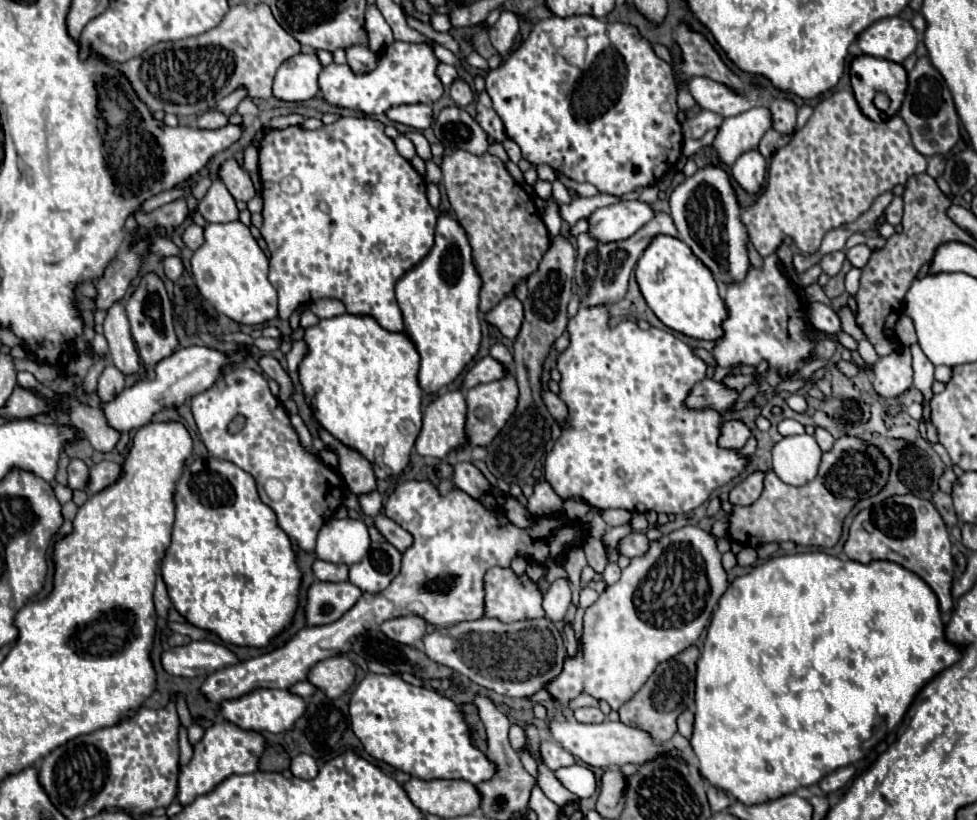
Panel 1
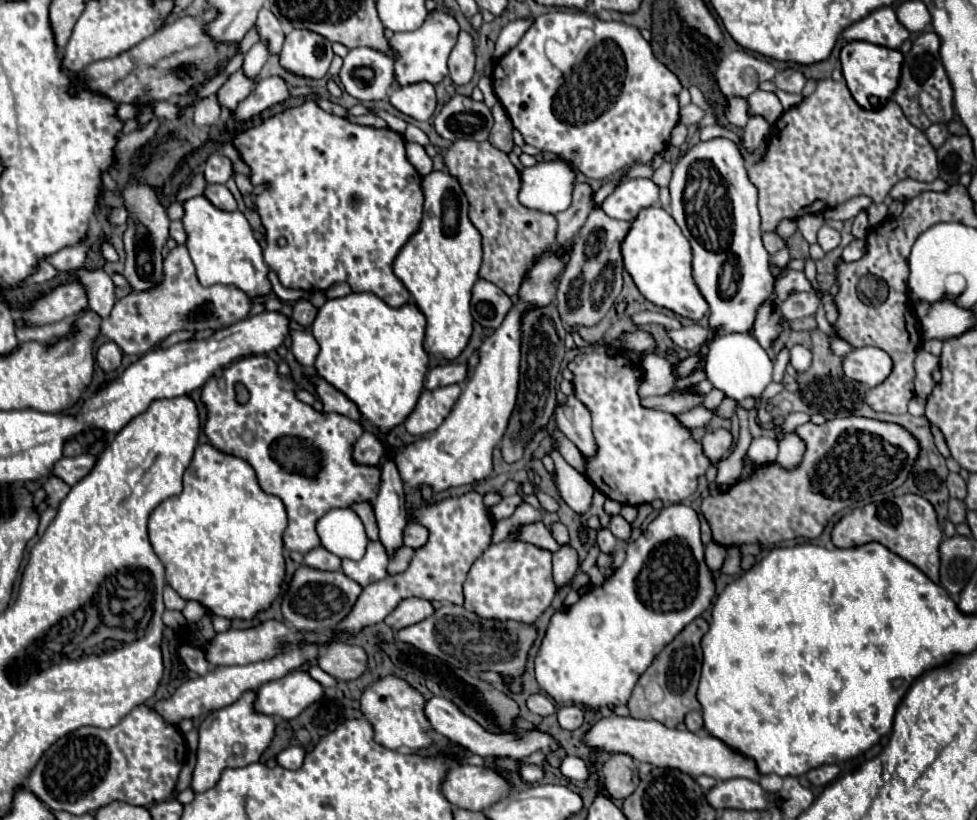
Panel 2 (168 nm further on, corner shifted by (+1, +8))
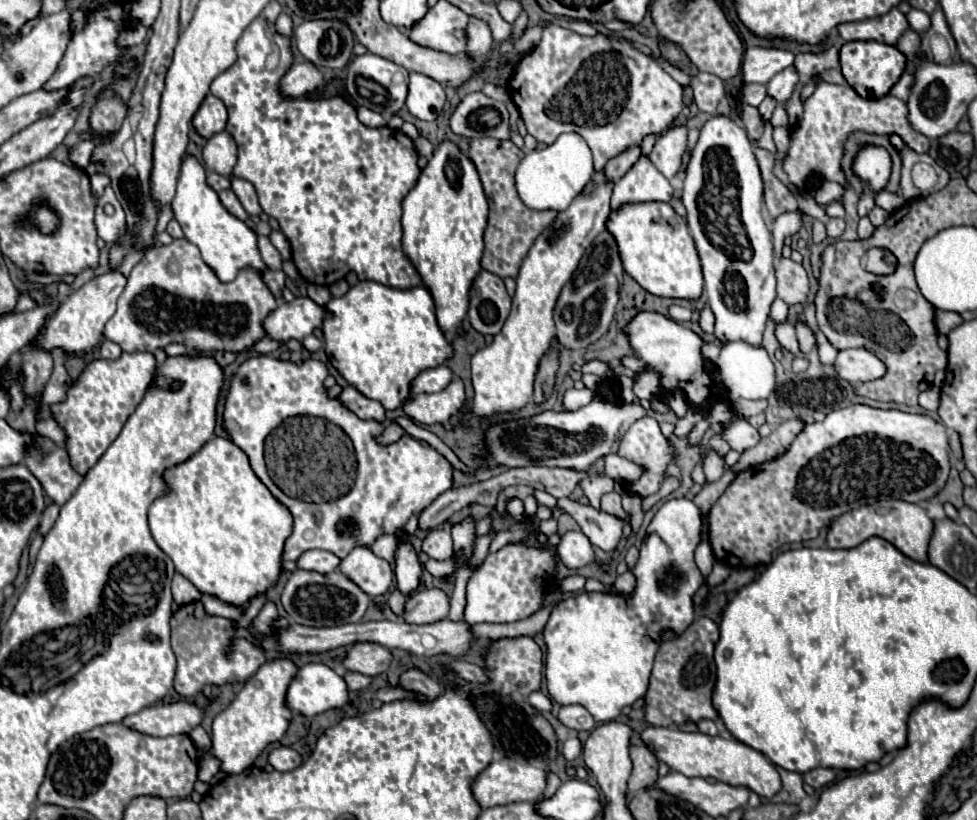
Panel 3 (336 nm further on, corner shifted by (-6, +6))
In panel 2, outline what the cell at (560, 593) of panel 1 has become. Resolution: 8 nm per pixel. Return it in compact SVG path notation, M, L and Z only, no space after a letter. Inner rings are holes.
M561 546L553 554L553 582L557 588L565 586L577 572L577 552L571 546Z

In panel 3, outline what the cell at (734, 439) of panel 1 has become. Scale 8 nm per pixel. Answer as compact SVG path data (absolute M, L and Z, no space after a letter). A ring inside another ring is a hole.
M708 452L706 460L704 460L704 476L706 476L706 482L716 482L722 474L724 474L722 456L718 456L716 452Z

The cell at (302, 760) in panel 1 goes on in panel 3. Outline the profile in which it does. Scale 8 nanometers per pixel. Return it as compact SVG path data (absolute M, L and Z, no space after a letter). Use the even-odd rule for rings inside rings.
M280 746L280 748L274 748L268 756L268 762L274 766L274 770L278 772L288 772L288 770L294 770L302 764L302 758L296 750L288 748L288 746Z

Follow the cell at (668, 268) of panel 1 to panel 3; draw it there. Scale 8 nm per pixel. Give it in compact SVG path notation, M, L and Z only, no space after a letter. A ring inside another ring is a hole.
M668 202L622 204L612 210L606 222L608 232L616 238L624 270L650 294L666 298L700 298L702 268L684 218Z

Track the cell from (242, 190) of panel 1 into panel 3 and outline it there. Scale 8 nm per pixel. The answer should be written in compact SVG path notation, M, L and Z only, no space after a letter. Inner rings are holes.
M232 178L232 190L234 190L234 194L238 196L238 200L242 202L244 210L246 210L250 216L258 216L258 214L262 212L260 204L258 204L256 190L254 190L254 186L252 186L248 180Z

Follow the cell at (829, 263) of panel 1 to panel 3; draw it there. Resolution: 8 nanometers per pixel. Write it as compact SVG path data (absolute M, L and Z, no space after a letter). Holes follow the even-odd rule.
M830 218L826 224L826 230L828 230L830 238L840 238L844 232L844 220L842 218Z

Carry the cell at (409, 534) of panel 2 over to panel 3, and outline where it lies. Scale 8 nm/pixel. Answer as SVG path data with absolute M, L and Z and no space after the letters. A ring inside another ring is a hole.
M436 528L436 530L428 532L426 540L422 542L422 550L434 560L448 560L448 558L452 558L454 544L452 544L450 532L446 532L444 528Z

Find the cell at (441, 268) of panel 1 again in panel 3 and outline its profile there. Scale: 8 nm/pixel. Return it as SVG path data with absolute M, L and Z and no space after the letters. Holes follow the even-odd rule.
M450 140L440 142L422 168L416 186L402 200L402 246L436 302L438 324L444 332L462 334L462 320L468 312L468 290L480 272L486 218L488 200L474 162L458 144Z

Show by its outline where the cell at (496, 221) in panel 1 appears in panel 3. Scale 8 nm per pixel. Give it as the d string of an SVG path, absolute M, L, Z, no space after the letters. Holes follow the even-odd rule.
M478 138L470 142L468 150L470 160L476 164L488 204L490 204L490 216L488 226L484 232L484 256L482 256L482 268L500 276L500 278L516 278L520 264L532 246L534 238L556 218L556 210L530 210L520 200L516 186L514 186L514 172L524 158L524 150L520 150L510 140L496 140L496 138Z

